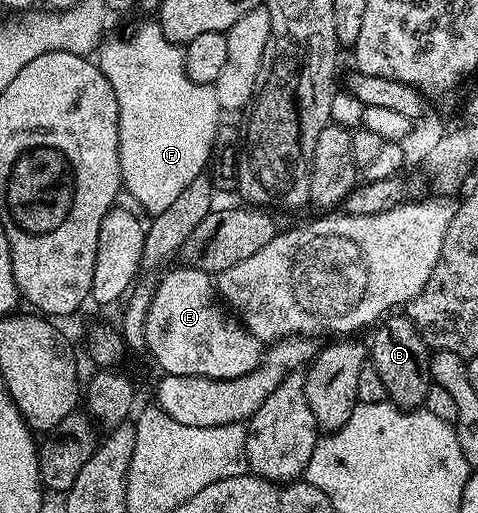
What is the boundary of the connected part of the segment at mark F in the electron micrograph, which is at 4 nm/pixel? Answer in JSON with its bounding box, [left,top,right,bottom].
[99,21,223,217]

